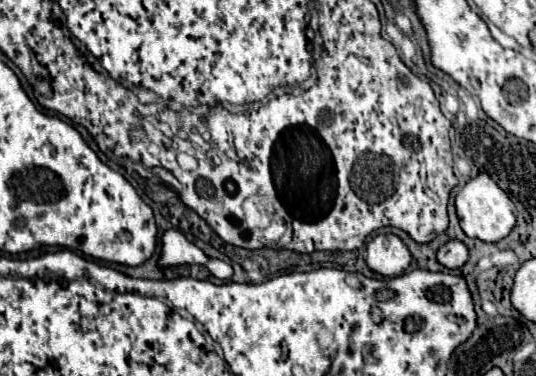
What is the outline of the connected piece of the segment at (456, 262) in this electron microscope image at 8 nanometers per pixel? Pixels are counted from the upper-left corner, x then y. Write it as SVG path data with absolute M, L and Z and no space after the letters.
M461 240L445 242L437 252L437 260L447 268L461 268L467 262L467 258L469 258L469 250Z

